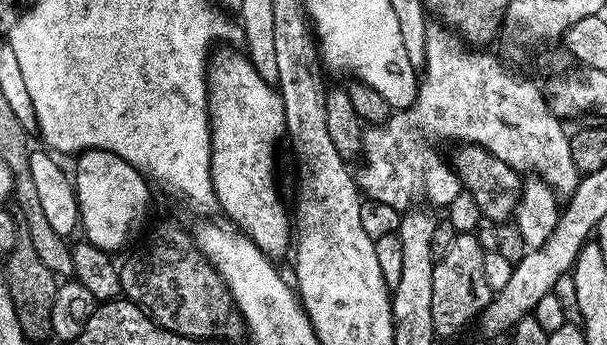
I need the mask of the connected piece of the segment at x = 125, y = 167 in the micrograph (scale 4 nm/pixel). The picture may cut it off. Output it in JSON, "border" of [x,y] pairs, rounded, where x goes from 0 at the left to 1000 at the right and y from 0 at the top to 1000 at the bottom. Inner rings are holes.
{"border":[[[143,429],[127,464],[119,528],[140,696],[175,730],[193,733],[239,672],[247,612],[245,528],[214,470],[178,435]]]}

